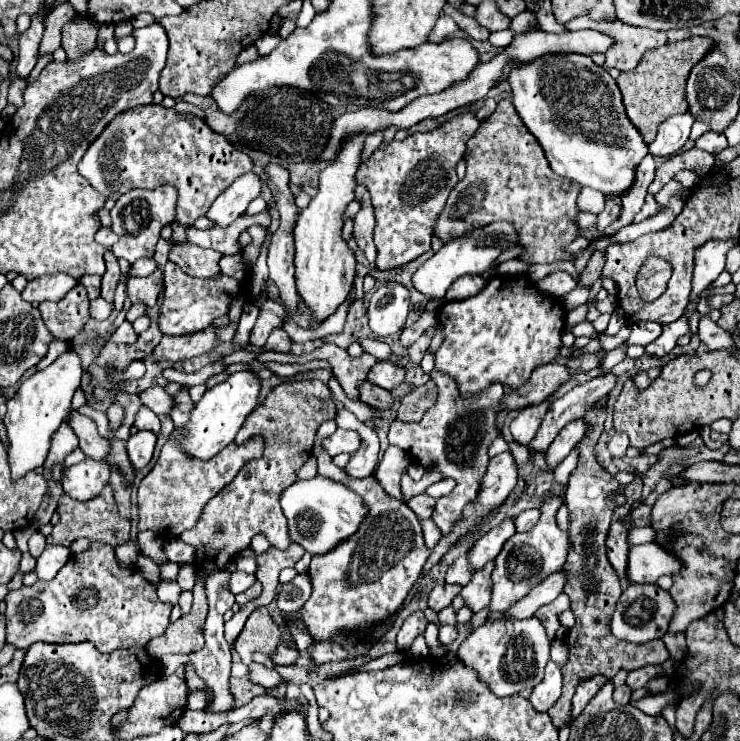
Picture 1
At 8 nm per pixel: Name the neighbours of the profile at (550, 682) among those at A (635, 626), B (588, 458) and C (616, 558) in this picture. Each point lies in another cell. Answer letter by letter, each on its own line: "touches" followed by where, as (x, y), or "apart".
A: apart
B: touches (561, 688)
C: apart

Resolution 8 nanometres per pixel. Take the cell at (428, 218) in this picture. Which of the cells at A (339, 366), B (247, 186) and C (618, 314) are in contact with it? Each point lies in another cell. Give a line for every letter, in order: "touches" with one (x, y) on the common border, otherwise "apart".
A: apart
B: apart
C: apart

